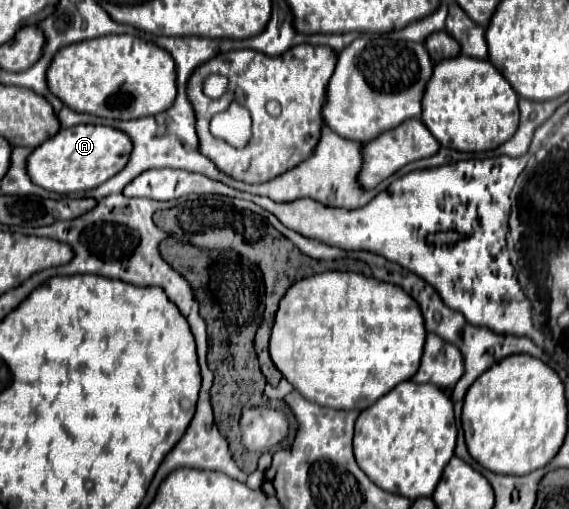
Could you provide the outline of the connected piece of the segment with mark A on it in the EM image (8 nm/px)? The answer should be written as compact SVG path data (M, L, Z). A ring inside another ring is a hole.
M79 124L71 128L61 128L53 138L39 144L27 156L27 174L33 184L57 192L85 192L93 190L101 182L109 180L125 162L129 160L131 142L127 134L111 128L111 126L93 126L93 124Z

